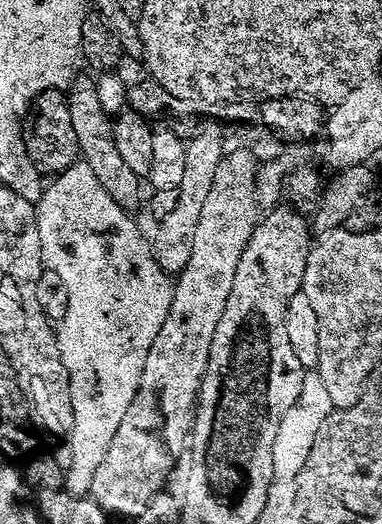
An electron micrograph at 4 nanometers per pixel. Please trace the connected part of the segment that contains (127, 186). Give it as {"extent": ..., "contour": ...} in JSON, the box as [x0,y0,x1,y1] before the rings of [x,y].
{"extent":[66,74,141,209],"contour":[[[77,74],[73,78],[72,86],[66,91],[70,105],[70,122],[74,125],[74,137],[78,137],[76,150],[79,158],[86,165],[90,165],[90,169],[94,169],[94,175],[98,177],[98,181],[102,181],[106,193],[110,193],[110,197],[118,201],[118,205],[125,209],[133,209],[132,207],[140,203],[141,176],[136,175],[134,169],[126,165],[126,161],[122,161],[118,145],[114,145],[113,116],[98,99],[97,80],[91,74],[88,75]]]}

